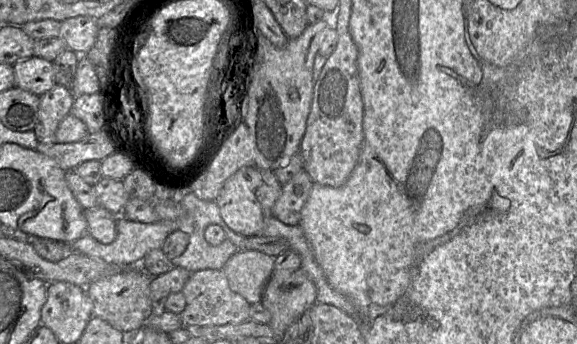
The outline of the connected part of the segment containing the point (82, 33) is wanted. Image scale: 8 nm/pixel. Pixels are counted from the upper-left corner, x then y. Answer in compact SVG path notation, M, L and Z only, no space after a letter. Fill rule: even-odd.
M90 16L68 18L61 22L59 37L68 49L79 55L86 55L97 39L99 31L97 19Z

